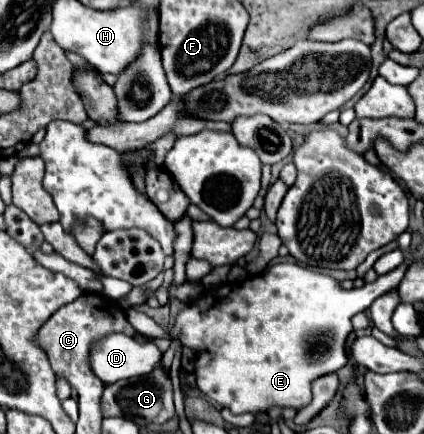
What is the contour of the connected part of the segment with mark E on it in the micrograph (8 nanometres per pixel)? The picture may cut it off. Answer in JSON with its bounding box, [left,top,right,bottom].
[170,263,406,413]

